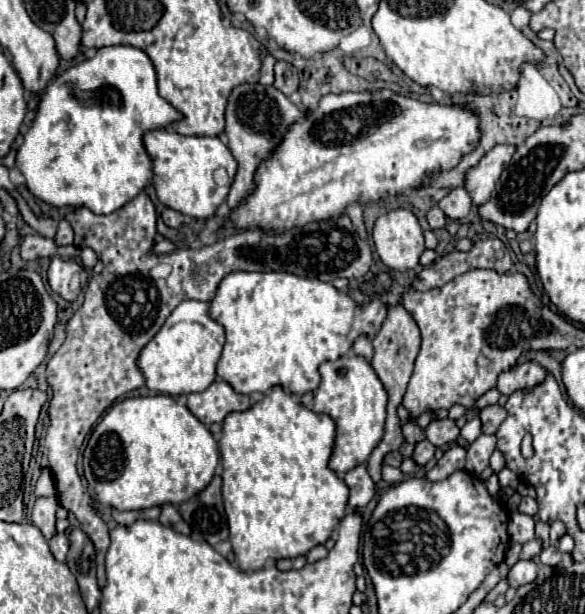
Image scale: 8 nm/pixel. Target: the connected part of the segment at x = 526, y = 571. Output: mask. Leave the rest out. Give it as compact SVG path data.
M518 561L516 565L510 567L508 571L508 585L518 589L520 585L526 585L526 583L532 583L538 575L538 567L534 561Z

